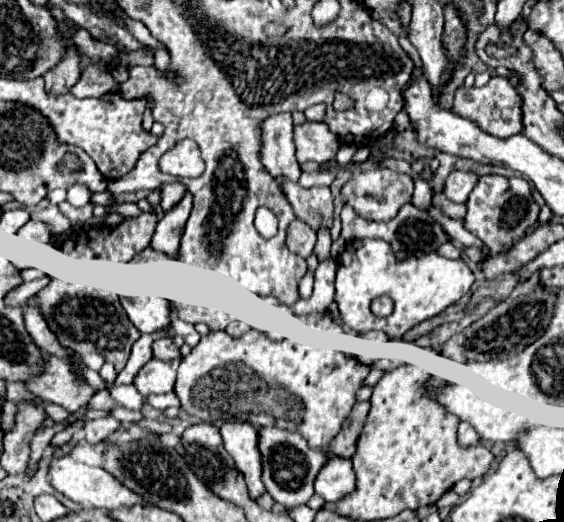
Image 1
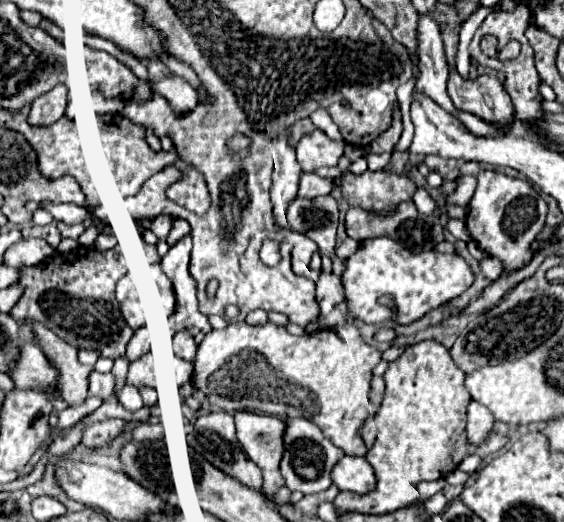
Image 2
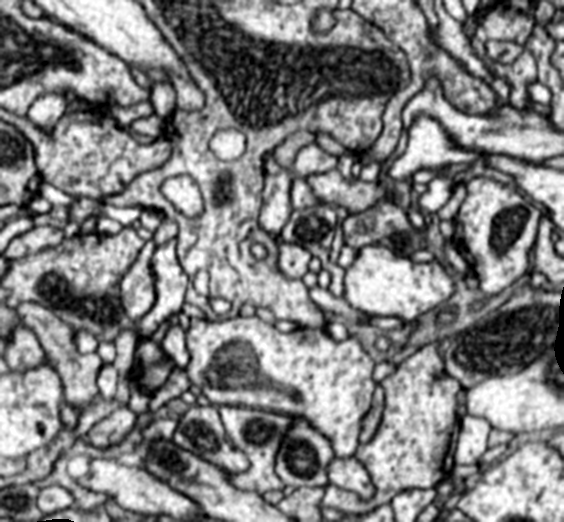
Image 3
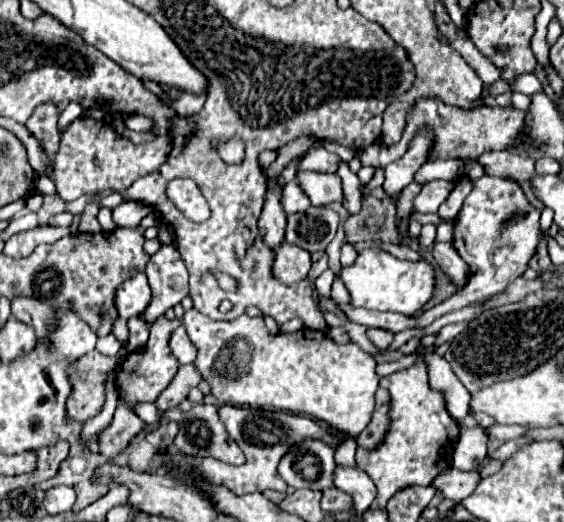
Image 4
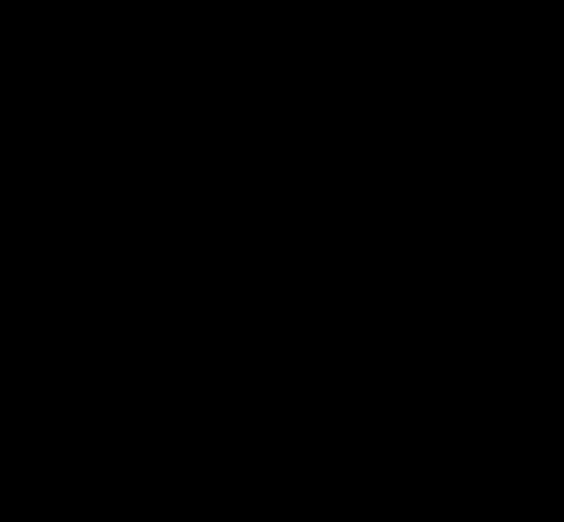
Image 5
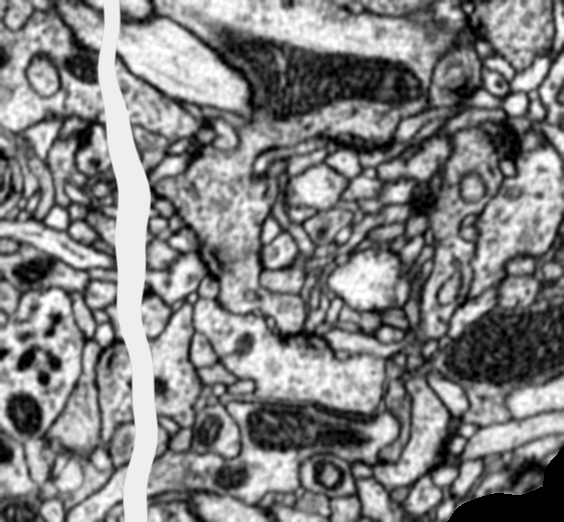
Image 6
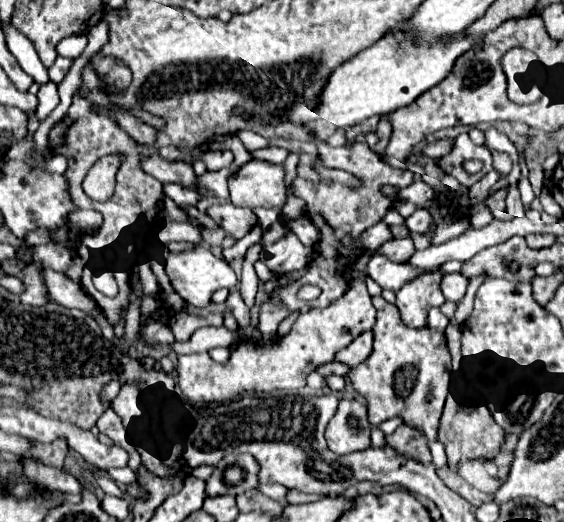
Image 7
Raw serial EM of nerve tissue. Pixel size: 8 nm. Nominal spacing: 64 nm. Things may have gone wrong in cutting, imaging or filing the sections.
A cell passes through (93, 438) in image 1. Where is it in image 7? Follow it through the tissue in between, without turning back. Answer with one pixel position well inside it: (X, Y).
(406, 440)

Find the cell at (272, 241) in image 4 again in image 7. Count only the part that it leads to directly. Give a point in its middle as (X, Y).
(284, 257)

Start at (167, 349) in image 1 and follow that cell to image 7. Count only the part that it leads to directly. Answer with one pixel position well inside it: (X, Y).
(362, 347)

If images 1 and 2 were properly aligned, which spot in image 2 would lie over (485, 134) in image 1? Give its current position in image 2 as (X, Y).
(486, 135)

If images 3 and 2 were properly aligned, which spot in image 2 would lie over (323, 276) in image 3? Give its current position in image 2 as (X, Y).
(328, 267)

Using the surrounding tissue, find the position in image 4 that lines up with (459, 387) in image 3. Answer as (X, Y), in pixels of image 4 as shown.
(459, 387)

